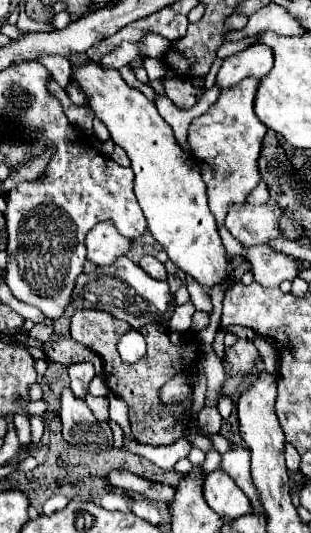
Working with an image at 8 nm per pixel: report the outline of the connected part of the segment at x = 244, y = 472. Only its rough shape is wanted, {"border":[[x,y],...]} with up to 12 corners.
{"border":[[232,444],[220,466],[262,512],[252,478],[250,450]]}

